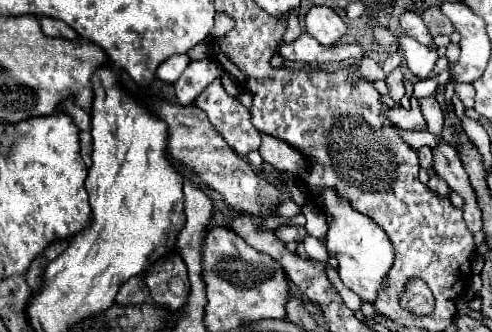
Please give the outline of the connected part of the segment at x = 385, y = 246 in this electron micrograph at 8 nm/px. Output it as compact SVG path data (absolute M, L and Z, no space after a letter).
M333 188L323 190L323 206L321 206L325 218L327 218L327 252L329 256L337 258L339 264L339 276L347 288L351 288L355 294L359 294L361 300L373 302L381 280L387 276L391 264L393 264L393 246L389 238L383 234L383 230L365 214L353 210L349 202L341 200Z

